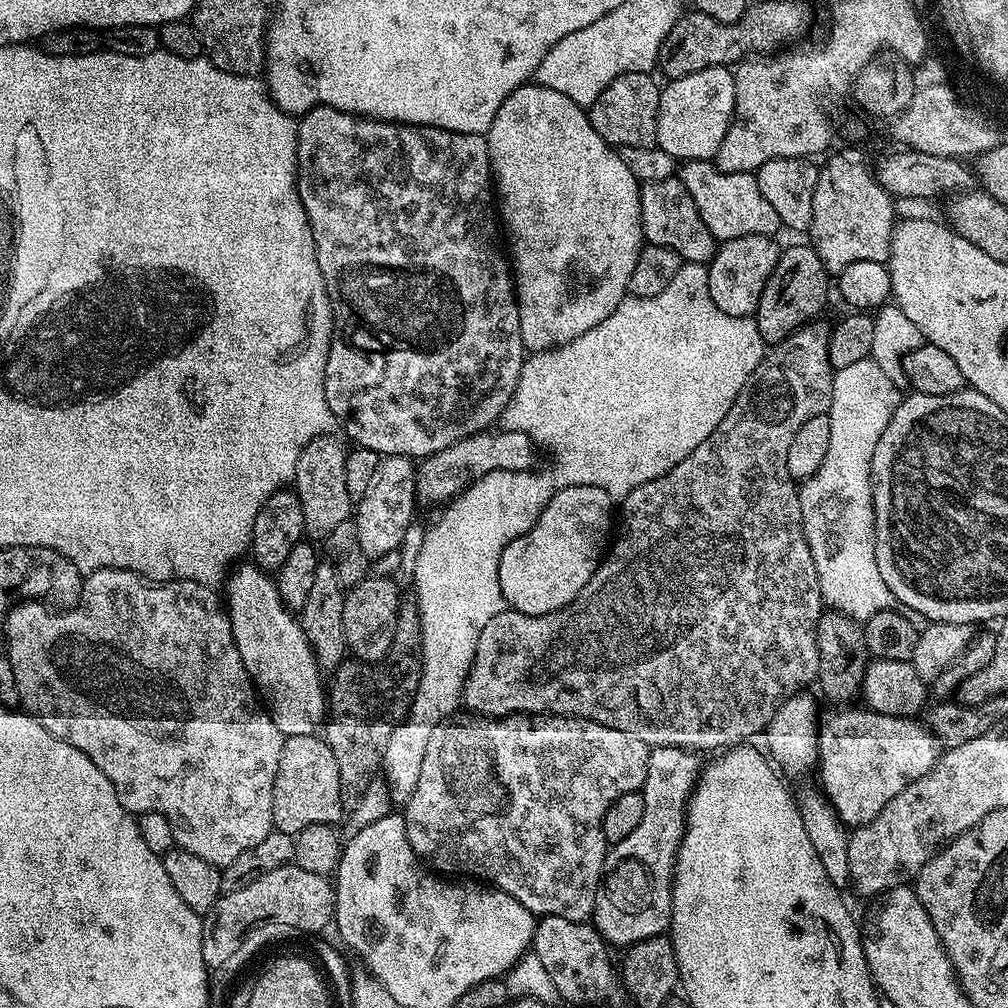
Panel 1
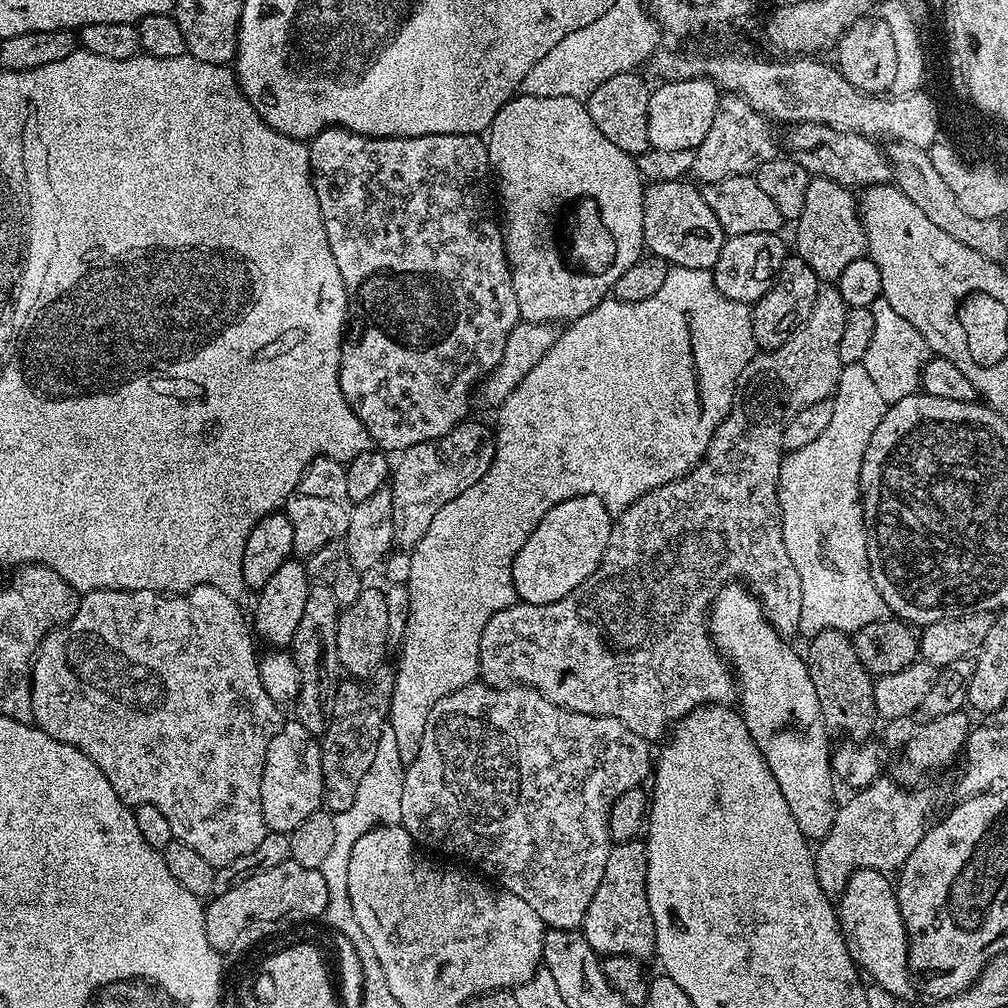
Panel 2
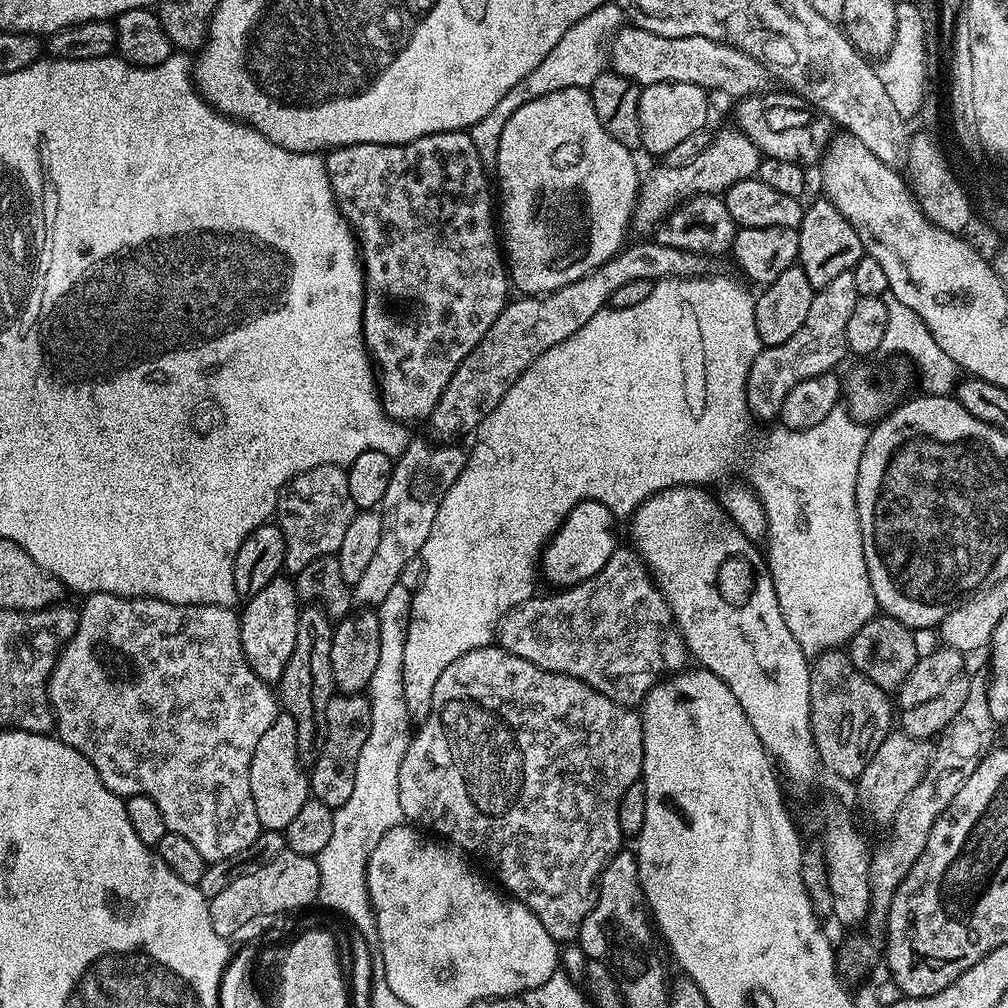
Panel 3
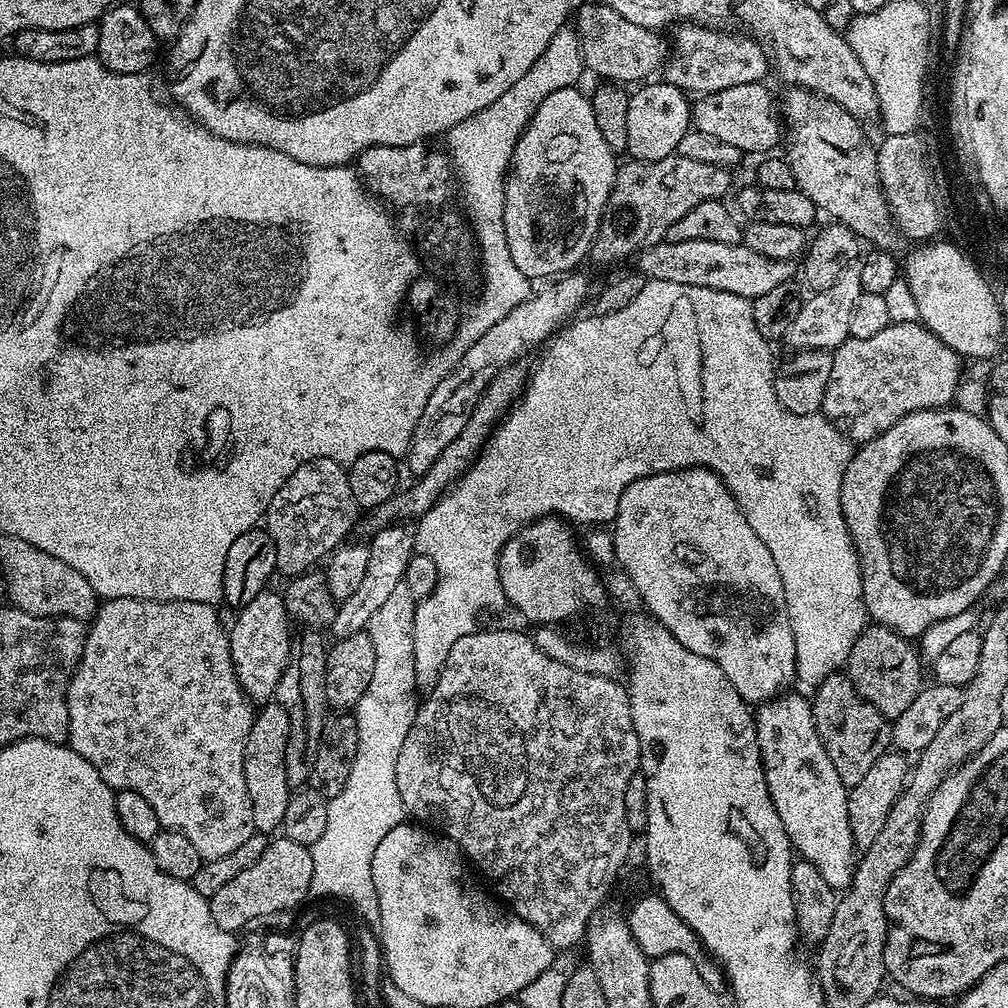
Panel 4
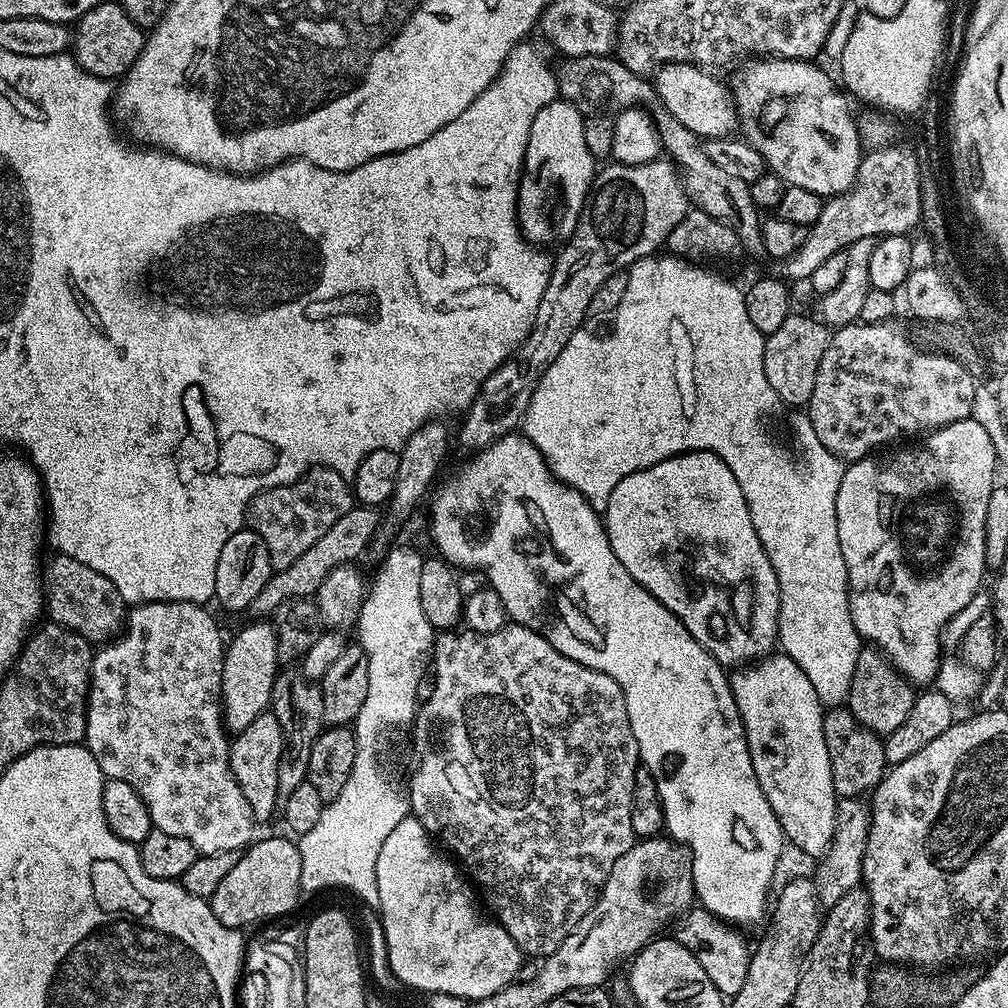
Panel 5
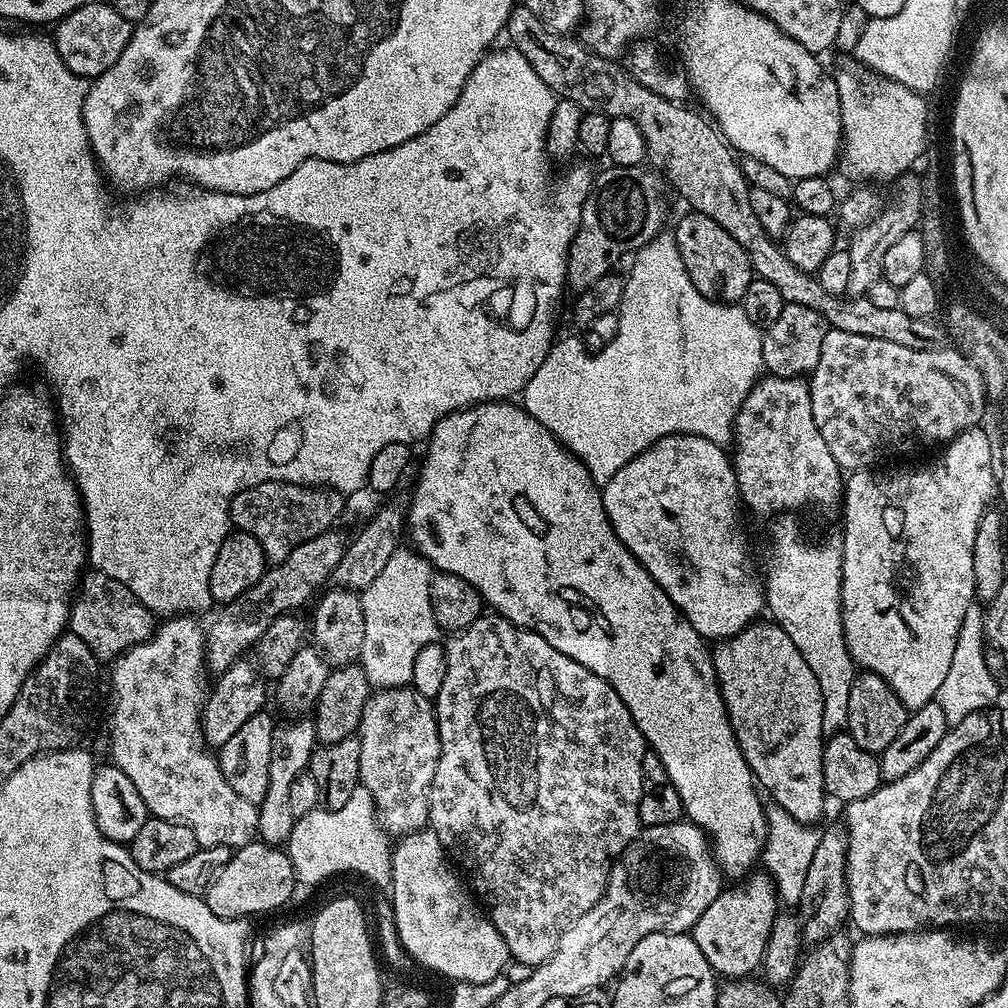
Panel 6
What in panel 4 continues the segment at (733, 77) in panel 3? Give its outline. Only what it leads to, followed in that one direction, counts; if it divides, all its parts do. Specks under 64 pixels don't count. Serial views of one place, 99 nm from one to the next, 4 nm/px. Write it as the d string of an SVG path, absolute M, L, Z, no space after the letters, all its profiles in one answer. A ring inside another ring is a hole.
M586 2L574 13L574 31L580 38L580 53L584 59L585 69L596 76L605 76L605 81L619 82L628 86L631 80L644 82L652 71L665 63L664 42L661 33L651 28L634 26L618 14L618 10L610 10L603 2ZM576 20L576 24L575 24ZM648 76L648 77L647 77ZM621 80L621 81L620 81Z

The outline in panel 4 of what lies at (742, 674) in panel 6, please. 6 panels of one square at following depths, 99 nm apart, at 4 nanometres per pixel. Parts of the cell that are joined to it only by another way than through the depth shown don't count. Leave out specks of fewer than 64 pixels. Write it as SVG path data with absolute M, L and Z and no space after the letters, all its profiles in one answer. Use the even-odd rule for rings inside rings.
M792 691L765 700L754 712L766 786L795 855L813 864L831 888L847 890L854 871L852 852L857 851L850 834L849 789L838 778L826 746L818 738L811 703Z

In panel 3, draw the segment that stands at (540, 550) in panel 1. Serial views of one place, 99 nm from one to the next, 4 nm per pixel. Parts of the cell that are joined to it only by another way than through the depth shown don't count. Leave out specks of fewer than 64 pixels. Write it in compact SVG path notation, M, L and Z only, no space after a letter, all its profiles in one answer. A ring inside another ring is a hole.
M587 500L574 506L572 513L560 523L560 528L544 545L542 555L538 560L539 571L544 571L545 578L550 583L556 584L552 586L560 590L572 588L575 584L581 584L594 578L598 574L598 570L602 570L602 566L606 566L606 562L610 562L610 554L614 554L614 550L618 547L616 524L618 524L617 517L613 516L610 510L606 510L606 506L602 506L602 502Z

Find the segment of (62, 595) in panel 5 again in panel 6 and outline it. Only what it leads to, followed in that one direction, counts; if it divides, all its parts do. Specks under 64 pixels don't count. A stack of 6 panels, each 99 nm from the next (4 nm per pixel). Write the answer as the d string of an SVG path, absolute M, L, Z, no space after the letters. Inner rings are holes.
M88 570L83 573L76 595L72 597L68 628L78 638L82 638L86 646L90 646L97 660L111 662L135 644L152 639L152 620L154 613L142 602L138 602L131 590L122 586L122 582L101 572Z

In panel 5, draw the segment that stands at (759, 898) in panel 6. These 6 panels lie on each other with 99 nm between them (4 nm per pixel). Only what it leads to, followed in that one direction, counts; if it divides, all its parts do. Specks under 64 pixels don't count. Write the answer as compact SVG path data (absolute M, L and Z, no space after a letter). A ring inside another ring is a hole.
M696 906L679 917L675 925L675 940L697 956L698 962L706 970L706 975L717 987L723 997L731 998L742 990L742 982L746 982L748 967L752 961L750 944L744 941L744 936L739 927L728 924L725 920L719 920L714 914L707 912L705 908Z

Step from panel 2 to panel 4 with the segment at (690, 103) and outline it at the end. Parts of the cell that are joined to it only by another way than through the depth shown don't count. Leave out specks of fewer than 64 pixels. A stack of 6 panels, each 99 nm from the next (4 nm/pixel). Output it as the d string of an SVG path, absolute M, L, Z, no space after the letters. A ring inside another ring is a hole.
M663 82L652 83L637 87L640 89L629 95L626 106L627 155L636 162L658 162L673 155L692 123L690 100L687 100L685 89Z

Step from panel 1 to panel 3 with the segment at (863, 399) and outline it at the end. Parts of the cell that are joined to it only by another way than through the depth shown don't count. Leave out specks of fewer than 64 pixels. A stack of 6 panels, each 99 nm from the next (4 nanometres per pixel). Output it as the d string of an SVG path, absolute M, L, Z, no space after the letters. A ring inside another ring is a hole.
M838 406L834 410L830 410L830 414L826 414L826 418L822 423L818 426L810 426L805 432L795 432L792 428L776 426L776 429L765 438L764 445L753 454L752 461L748 464L749 481L747 480L747 483L755 492L756 497L762 502L764 513L768 519L766 563L769 572L772 574L778 606L782 610L782 618L786 618L786 626L790 630L790 634L794 634L798 646L802 646L804 655L809 658L815 658L822 652L830 651L831 648L840 648L847 645L852 636L858 634L858 630L862 630L862 626L866 626L866 622L870 622L878 612L874 590L870 586L870 574L866 570L866 554L862 546L862 530L860 529L858 510L856 509L858 466L862 462L862 450L866 450L869 431L869 425L858 423L850 415L847 407Z

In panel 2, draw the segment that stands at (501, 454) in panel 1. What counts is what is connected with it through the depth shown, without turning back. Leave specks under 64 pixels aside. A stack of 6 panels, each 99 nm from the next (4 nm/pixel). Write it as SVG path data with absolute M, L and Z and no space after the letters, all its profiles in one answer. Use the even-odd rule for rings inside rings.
M473 418L464 419L450 434L430 442L418 442L418 446L410 446L405 452L395 457L394 467L390 472L390 491L392 509L394 510L393 545L400 550L411 550L418 542L422 542L422 534L430 530L430 522L434 522L434 514L450 502L450 498L458 498L462 490L474 486L486 470L490 470L492 459L496 453L496 438L491 427L479 424Z

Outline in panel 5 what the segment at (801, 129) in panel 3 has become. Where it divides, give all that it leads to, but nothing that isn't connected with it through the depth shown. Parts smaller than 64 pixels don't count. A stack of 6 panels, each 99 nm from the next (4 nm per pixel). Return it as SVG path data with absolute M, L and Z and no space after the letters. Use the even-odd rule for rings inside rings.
M663 64L654 73L654 85L659 103L678 122L699 138L717 140L731 137L738 128L738 109L727 83L719 80L707 68L696 64Z

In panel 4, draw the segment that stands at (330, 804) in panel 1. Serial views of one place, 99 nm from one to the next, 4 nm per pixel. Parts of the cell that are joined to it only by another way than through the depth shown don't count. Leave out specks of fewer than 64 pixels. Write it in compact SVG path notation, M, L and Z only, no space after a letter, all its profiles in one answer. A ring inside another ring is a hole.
M268 702L252 717L250 734L244 743L244 773L246 790L250 794L250 806L254 814L257 832L272 834L279 829L286 818L286 806L293 789L286 782L286 746L290 738L290 718L286 710L275 702Z

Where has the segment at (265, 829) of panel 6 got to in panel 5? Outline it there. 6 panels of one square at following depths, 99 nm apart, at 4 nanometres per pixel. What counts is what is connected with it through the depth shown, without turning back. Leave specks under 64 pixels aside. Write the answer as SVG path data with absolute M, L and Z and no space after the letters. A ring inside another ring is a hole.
M296 666L285 667L273 684L270 708L280 719L284 730L284 753L278 770L278 794L281 798L294 794L294 789L305 784L308 779L310 750L314 750L314 742L325 727L323 694L323 687L313 677L304 675Z

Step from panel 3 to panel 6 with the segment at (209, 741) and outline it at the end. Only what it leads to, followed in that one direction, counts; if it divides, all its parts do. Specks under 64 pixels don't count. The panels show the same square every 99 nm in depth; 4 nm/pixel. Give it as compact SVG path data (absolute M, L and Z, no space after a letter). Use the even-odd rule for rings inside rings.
M176 614L168 620L164 625L157 627L153 631L151 640L144 640L141 644L135 644L130 650L126 650L122 655L117 656L111 661L112 668L112 717L108 720L108 744L112 747L111 763L118 766L118 770L122 770L122 774L126 774L126 778L130 778L130 782L134 782L134 786L138 790L138 794L142 794L142 802L146 802L149 813L157 820L177 820L179 824L190 826L190 830L194 830L194 838L197 845L201 848L213 848L214 846L230 846L233 850L253 843L257 839L258 833L256 823L258 822L257 805L246 802L246 798L242 798L242 794L234 791L234 786L230 786L230 782L224 780L224 775L220 769L220 761L206 747L203 734L203 726L201 724L201 711L205 701L208 699L210 691L210 673L204 662L204 638L206 635L205 625L199 624L197 617L192 614Z

